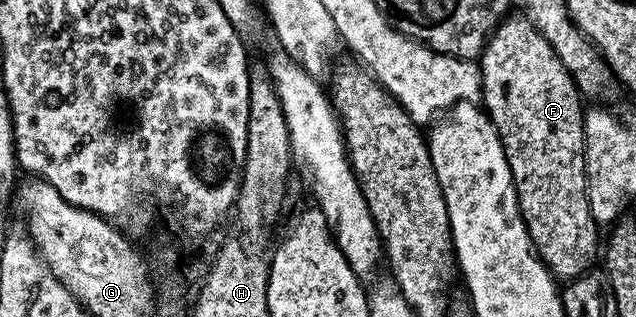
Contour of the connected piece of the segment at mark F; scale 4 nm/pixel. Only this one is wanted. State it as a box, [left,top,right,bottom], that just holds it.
[479,16,599,280]

